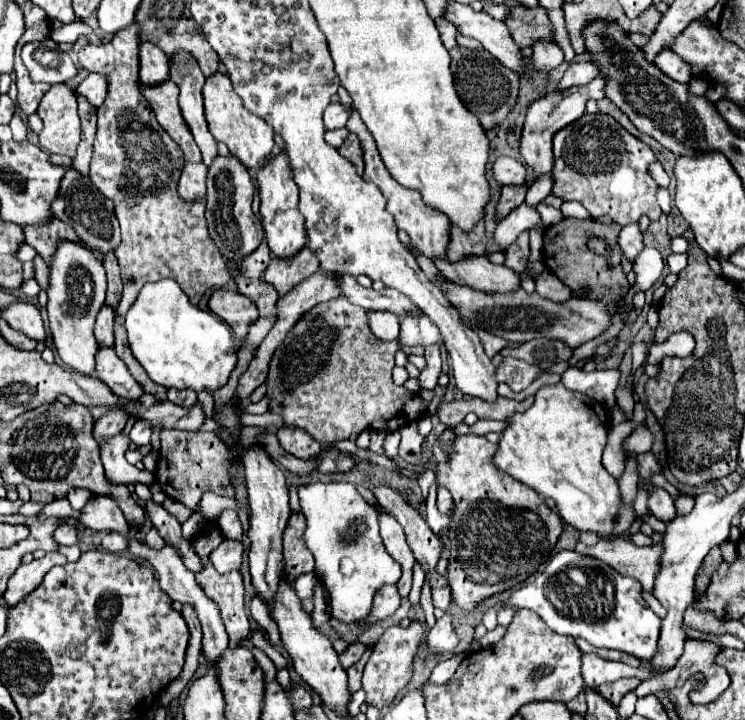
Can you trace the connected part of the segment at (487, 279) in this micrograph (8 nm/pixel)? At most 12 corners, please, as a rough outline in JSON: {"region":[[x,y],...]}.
{"region":[[486,256],[434,260],[460,286],[484,294],[520,290],[520,276]]}

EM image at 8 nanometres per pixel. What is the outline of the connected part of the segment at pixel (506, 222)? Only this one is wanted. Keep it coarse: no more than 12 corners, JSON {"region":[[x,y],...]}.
{"region":[[522,202],[496,228],[496,242],[508,248],[522,230],[544,222]]}

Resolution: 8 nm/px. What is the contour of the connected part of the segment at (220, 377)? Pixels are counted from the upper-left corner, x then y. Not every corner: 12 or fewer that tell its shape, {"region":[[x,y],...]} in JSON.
{"region":[[174,280],[146,284],[128,342],[164,388],[216,392],[238,362],[230,326]]}

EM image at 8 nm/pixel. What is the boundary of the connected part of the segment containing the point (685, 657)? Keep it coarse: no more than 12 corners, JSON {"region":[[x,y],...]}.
{"region":[[686,640],[676,666],[642,682],[634,694],[682,686],[714,664],[720,646]]}

